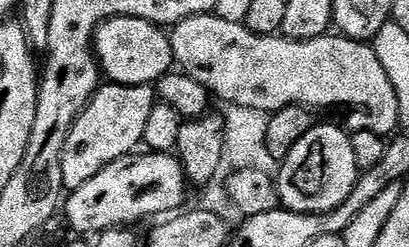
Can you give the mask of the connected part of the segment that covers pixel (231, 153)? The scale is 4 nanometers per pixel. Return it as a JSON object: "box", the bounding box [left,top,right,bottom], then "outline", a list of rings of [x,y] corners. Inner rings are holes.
{"box":[199,105,281,221],"outline":[[[229,105],[224,110],[224,133],[222,158],[219,159],[218,169],[215,170],[211,183],[202,190],[199,207],[209,214],[219,215],[220,218],[231,221],[238,216],[237,208],[231,202],[228,181],[235,173],[241,170],[259,170],[271,178],[276,178],[281,173],[281,161],[271,155],[267,149],[266,133],[269,126],[269,115],[253,107],[239,107]]]}

